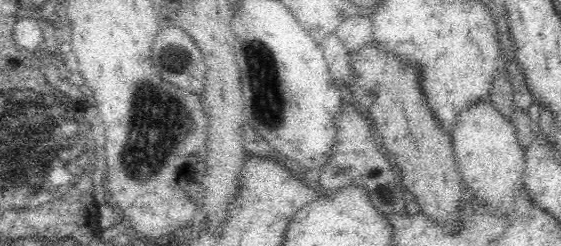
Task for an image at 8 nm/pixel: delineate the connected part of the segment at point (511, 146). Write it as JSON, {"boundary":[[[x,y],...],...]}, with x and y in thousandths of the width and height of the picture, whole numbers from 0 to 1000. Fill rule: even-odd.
{"boundary":[[[873,402],[836,423],[831,447],[825,447],[804,528],[804,581],[809,634],[824,720],[822,740],[832,764],[832,801],[848,797],[852,817],[863,813],[877,854],[902,870],[913,862],[920,837],[920,772],[930,764],[934,748],[932,707],[936,699],[936,614],[923,589],[923,557],[918,512],[909,484],[895,472],[884,435],[877,431]]]}

